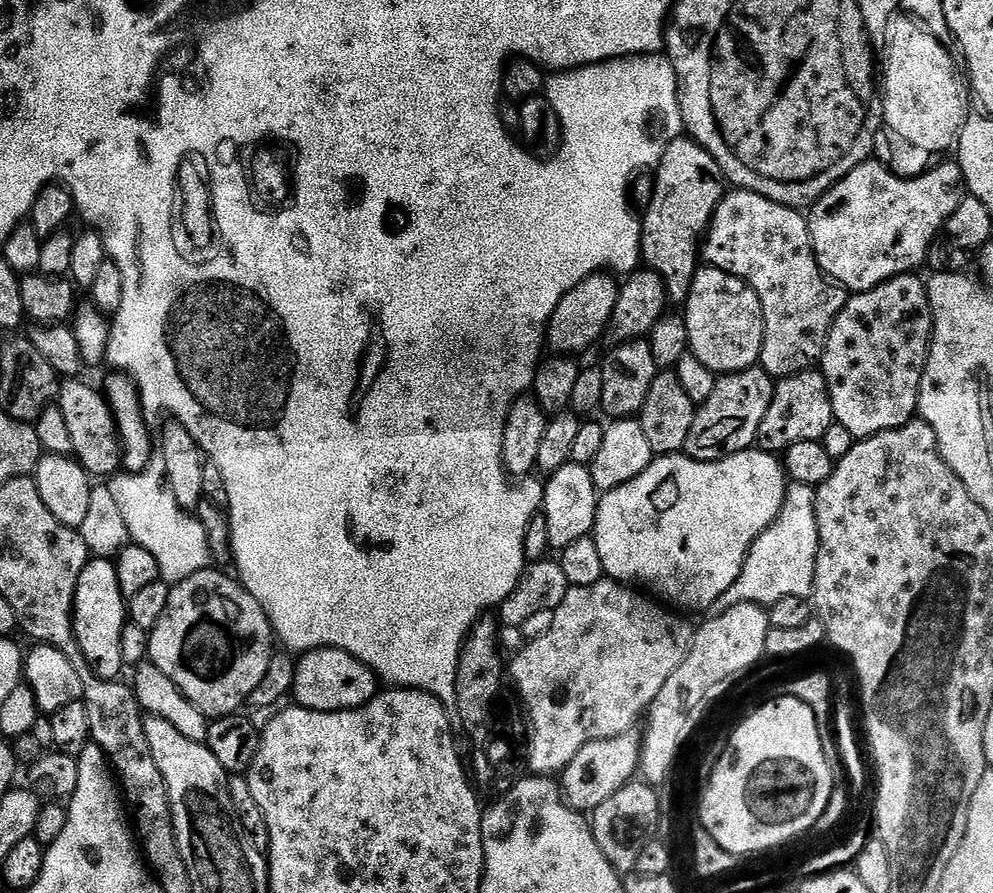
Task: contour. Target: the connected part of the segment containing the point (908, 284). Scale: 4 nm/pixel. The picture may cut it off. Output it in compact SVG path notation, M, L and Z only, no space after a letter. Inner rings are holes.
M916 274L895 276L893 280L888 280L874 290L849 295L846 306L837 314L835 322L832 323L832 329L824 347L822 371L826 378L826 386L830 390L830 402L832 403L832 414L835 423L846 426L846 430L850 430L850 434L856 437L857 440L864 440L867 436L873 436L886 430L894 430L900 426L906 426L917 415L920 407L920 387L922 386L924 371L928 365L928 353L932 346L934 313L932 304L928 300L928 285L923 279L920 281L918 277L919 275Z

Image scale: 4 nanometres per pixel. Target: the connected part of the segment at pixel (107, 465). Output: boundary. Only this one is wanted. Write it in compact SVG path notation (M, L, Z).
M68 378L60 385L58 407L62 410L62 418L66 418L66 426L70 429L70 442L72 443L72 456L80 461L81 466L93 478L111 478L122 468L122 445L120 433L116 430L116 419L112 416L112 405L108 403L105 393L88 384L83 384L83 379Z

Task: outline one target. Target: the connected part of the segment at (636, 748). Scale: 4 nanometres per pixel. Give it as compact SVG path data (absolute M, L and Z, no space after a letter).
M631 730L582 746L582 750L578 750L578 754L574 754L572 761L564 767L558 780L565 804L578 813L591 814L595 808L602 806L602 802L606 802L606 798L610 798L610 794L614 794L614 790L622 790L622 786L633 783L640 771L641 743L641 733Z

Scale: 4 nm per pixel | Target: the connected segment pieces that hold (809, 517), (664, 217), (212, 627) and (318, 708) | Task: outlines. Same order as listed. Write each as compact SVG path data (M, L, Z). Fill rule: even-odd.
M789 483L788 498L780 517L756 539L742 566L742 574L738 574L734 586L708 608L707 615L726 614L726 610L743 604L771 606L782 602L782 598L811 597L819 545L816 489Z
M691 138L667 141L662 158L654 169L654 175L656 189L653 190L652 201L648 204L648 213L643 213L642 216L640 255L643 263L664 280L669 301L680 306L687 301L690 294L692 280L696 277L698 265L702 260L701 244L724 198L726 181L718 162L714 162L712 155L697 140Z
M206 567L171 585L170 602L148 637L151 664L158 666L158 670L182 690L186 699L194 702L194 706L209 718L237 715L243 709L240 707L251 701L254 690L258 690L258 682L266 678L274 655L272 623L266 618L262 606L258 606L258 598L247 592L239 579L232 577L231 580L226 573L214 569Z
M316 648L305 652L295 661L296 673L293 678L291 695L301 708L315 712L341 712L366 706L378 691L378 677L358 658L337 648Z

